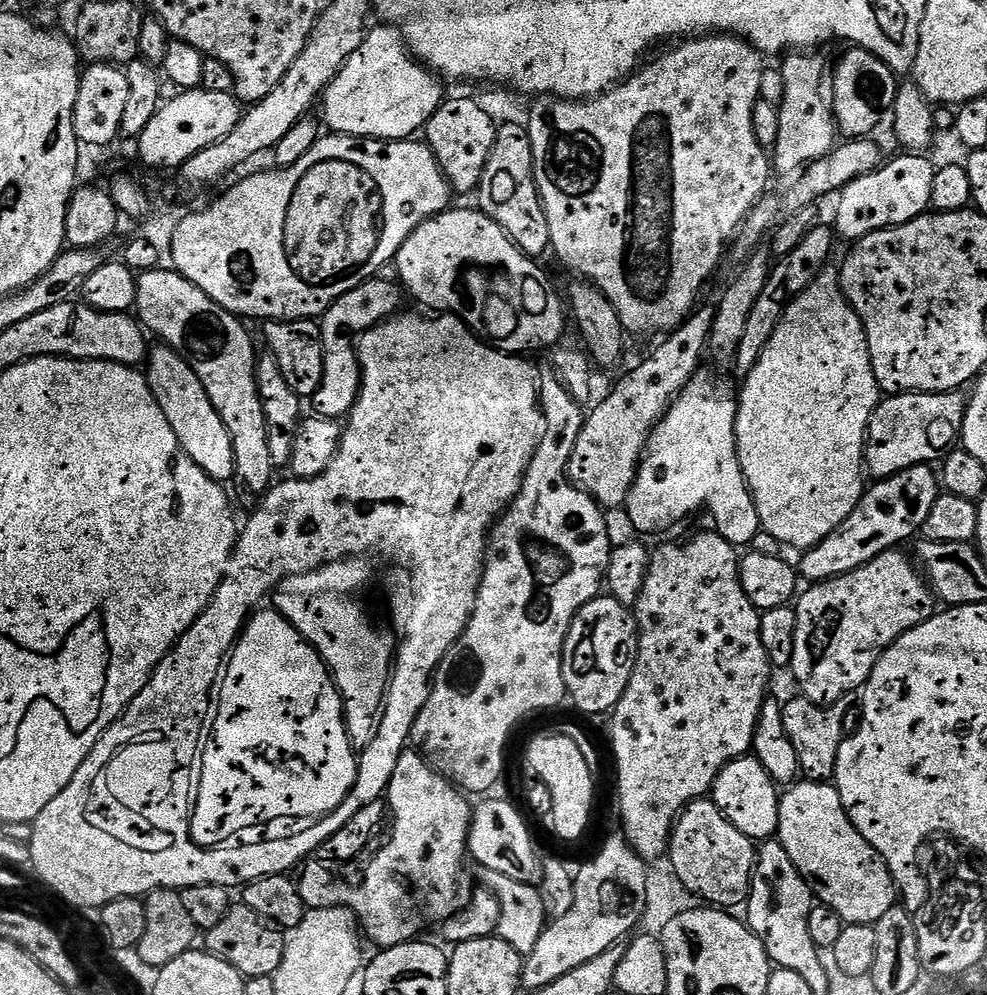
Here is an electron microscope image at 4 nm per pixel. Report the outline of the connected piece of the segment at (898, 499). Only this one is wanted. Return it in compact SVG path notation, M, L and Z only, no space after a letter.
M927 464L914 465L892 477L877 479L872 488L854 506L854 514L834 530L821 544L807 549L798 563L798 572L808 582L833 580L847 572L866 566L878 554L890 552L904 546L912 535L924 527L934 502L942 495L942 485L937 473Z

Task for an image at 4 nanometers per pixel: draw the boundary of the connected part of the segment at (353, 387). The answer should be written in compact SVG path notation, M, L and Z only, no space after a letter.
M388 278L365 280L354 290L342 294L331 304L322 317L322 342L324 343L324 369L322 386L314 397L315 415L331 420L347 417L360 397L360 362L357 356L357 337L401 311L401 289Z

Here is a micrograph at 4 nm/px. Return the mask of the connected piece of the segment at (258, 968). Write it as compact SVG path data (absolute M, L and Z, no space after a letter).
M240 902L229 908L226 918L222 918L218 926L203 933L202 944L204 940L203 947L211 956L230 962L230 966L234 966L234 970L238 970L245 978L273 977L284 957L285 939L285 933L271 920L267 920L262 914L250 910Z

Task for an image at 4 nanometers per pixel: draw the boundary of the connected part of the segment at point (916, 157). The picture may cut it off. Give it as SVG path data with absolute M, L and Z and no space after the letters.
M903 154L881 164L878 170L850 182L842 189L842 202L839 205L838 216L834 228L841 237L849 242L855 242L871 232L881 232L884 228L897 228L914 218L925 215L932 208L932 191L934 190L934 174L937 170L935 163L931 164L924 154Z

